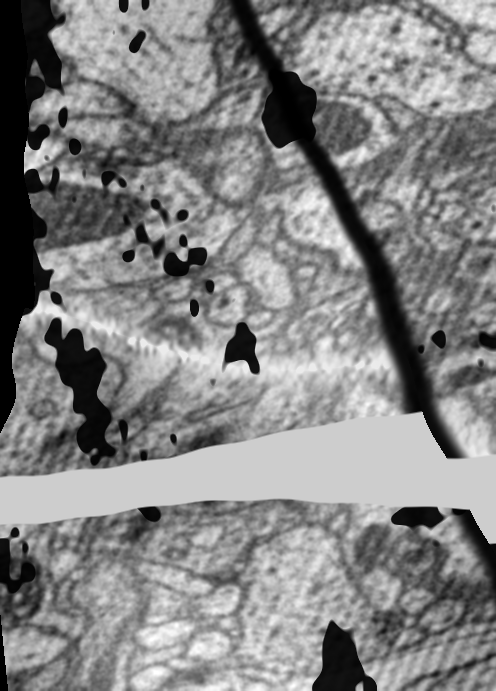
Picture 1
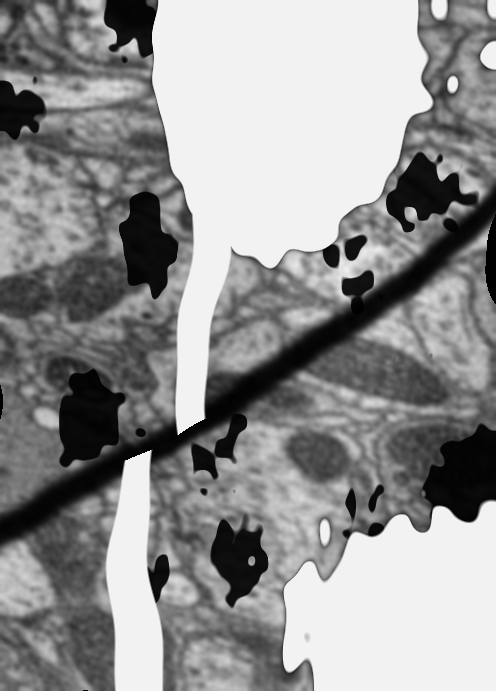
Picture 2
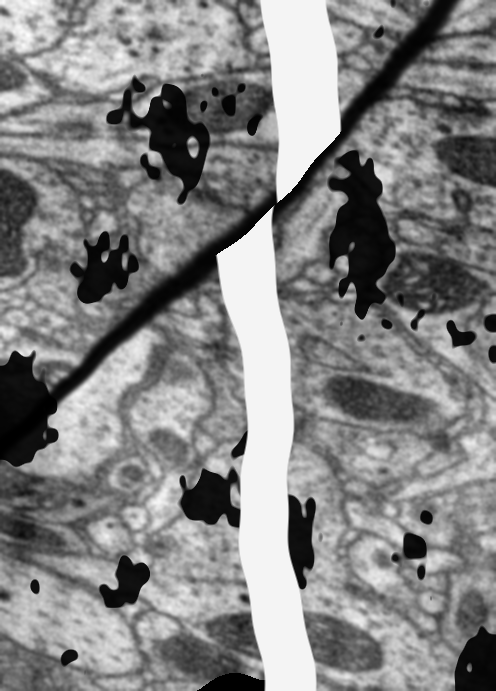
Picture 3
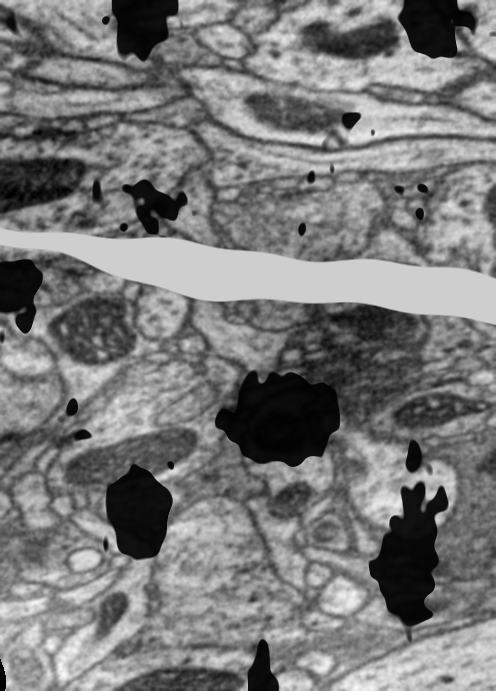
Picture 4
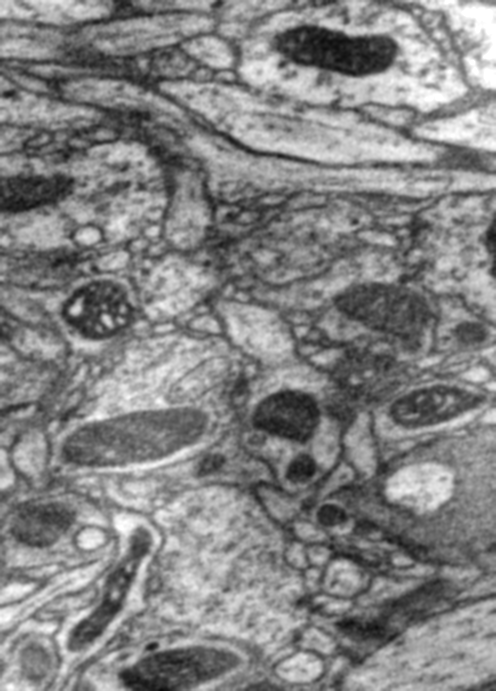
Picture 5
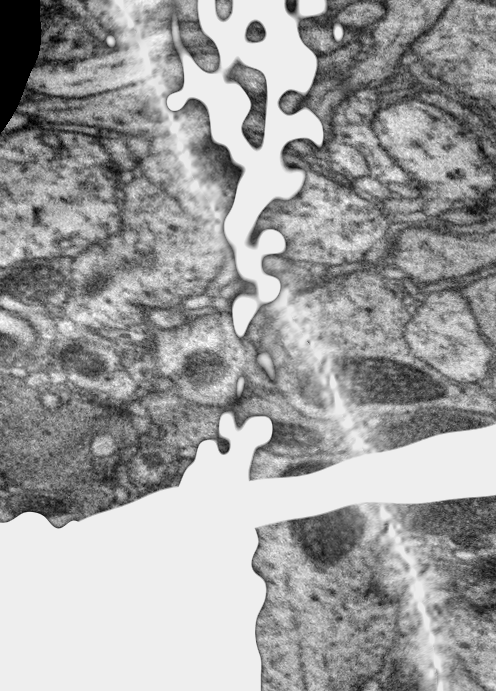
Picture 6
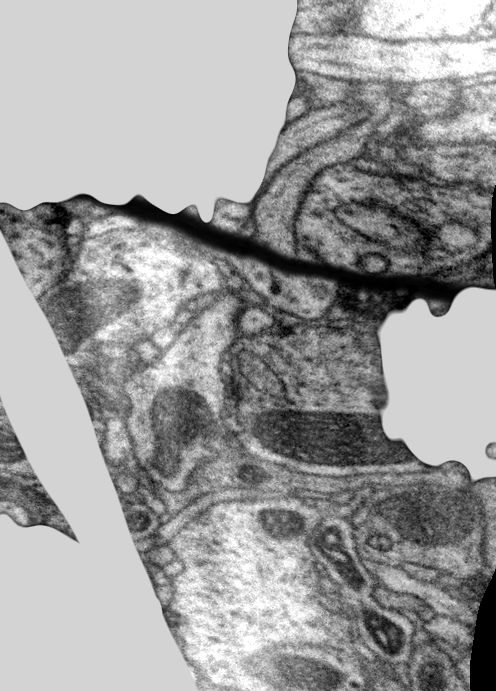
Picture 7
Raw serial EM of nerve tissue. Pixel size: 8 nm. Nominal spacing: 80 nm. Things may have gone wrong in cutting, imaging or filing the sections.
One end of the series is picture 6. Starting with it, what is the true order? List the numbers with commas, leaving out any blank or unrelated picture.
6, 2, 7, 5, 4, 3, 1

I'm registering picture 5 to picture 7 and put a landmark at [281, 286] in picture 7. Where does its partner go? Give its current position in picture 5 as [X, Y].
[192, 296]

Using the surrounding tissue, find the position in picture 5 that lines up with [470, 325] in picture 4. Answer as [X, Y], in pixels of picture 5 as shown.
[473, 308]

